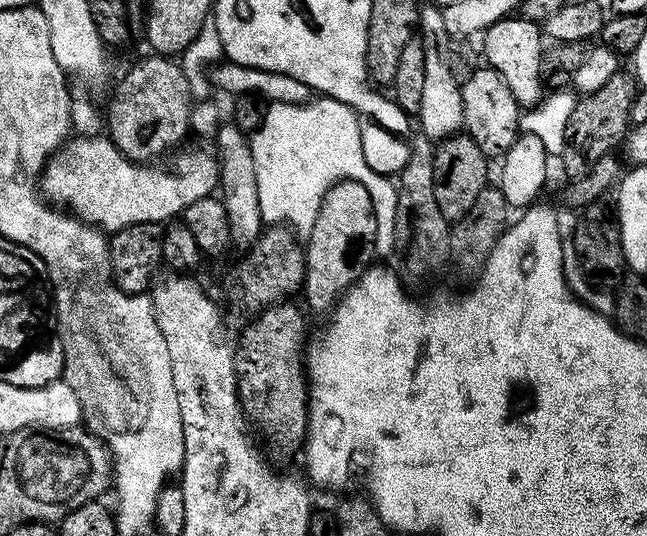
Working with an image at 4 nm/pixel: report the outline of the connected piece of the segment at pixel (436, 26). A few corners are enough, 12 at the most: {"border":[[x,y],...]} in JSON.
{"border":[[421,7],[425,52],[418,128],[439,142],[464,127],[441,9]]}

